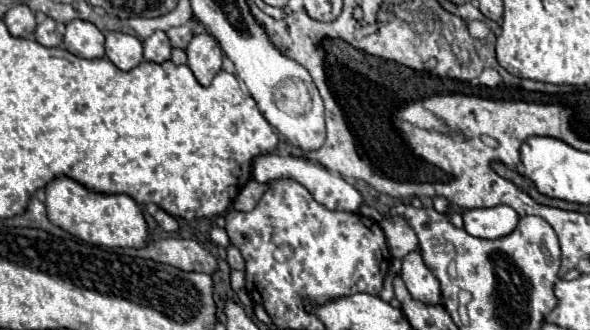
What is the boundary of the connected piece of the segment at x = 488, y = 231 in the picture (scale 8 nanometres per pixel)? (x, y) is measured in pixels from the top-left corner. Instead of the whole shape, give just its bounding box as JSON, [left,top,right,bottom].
[464,205,518,239]

